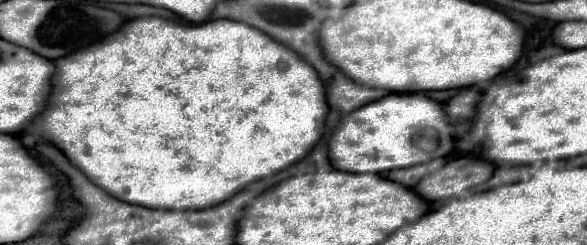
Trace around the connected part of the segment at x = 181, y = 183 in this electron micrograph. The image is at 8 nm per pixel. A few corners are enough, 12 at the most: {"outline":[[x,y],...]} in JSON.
{"outline":[[127,20],[57,58],[49,142],[197,210],[303,160],[307,62],[235,20]]}

